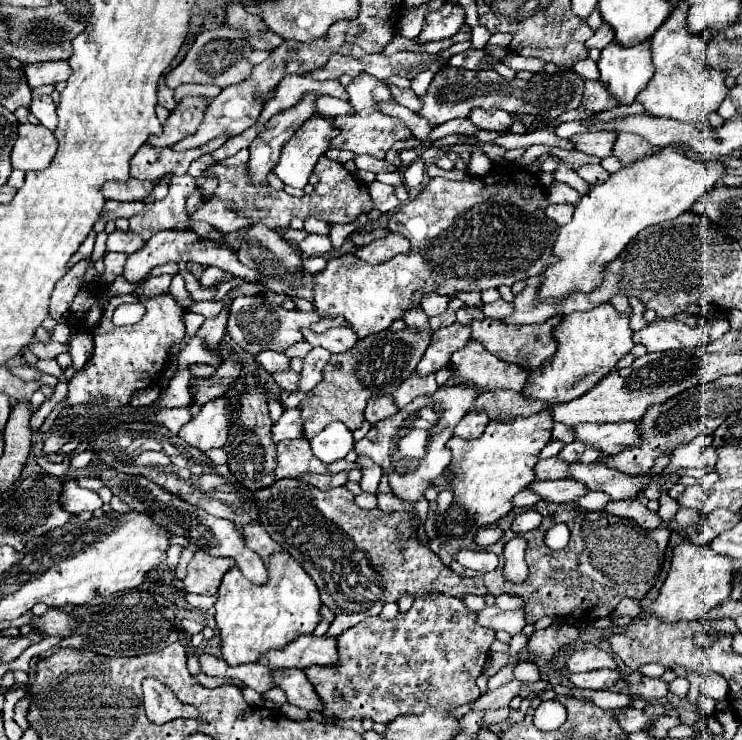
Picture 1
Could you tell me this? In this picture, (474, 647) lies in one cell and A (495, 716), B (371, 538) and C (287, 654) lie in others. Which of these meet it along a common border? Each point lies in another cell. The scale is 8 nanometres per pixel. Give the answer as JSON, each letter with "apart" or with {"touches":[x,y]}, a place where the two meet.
{"A":"apart","B":{"touches":[438,593]},"C":{"touches":[325,664]}}

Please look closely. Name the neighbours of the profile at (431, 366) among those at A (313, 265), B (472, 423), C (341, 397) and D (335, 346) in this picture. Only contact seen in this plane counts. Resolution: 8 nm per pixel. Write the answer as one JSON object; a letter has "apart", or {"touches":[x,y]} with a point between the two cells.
{"A":"apart","B":"apart","C":{"touches":[424,351]},"D":"apart"}

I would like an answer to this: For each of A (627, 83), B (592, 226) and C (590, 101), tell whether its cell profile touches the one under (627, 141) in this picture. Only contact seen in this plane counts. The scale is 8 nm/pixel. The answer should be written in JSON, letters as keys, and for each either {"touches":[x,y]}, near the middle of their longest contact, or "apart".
{"A":"apart","B":{"touches":[638,160]},"C":"apart"}

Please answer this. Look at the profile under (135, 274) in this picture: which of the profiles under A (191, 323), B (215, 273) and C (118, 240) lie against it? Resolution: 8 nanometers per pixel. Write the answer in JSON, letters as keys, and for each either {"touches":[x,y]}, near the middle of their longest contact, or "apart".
{"A":"apart","B":{"touches":[222,269]},"C":{"touches":[138,249]}}

